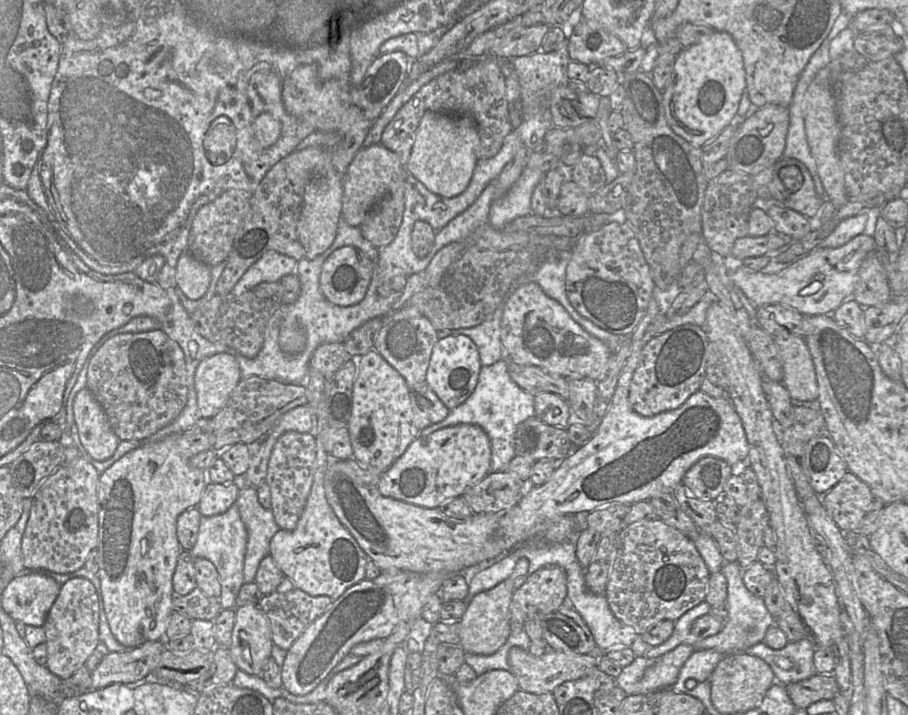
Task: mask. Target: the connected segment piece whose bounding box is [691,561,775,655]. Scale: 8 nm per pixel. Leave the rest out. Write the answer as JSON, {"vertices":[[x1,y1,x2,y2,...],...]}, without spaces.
{"vertices":[[737,561,725,562,722,573,727,579,728,618,719,633,691,644,695,650,713,649,727,655,746,651,751,646,764,642,767,630,775,624,775,618,768,611,763,598,755,596,746,588,742,578,744,570]]}

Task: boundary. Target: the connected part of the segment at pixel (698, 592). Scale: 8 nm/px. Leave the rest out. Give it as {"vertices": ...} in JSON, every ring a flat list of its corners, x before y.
{"vertices":[[661,519,638,521,636,523,628,525,619,533,617,537,615,559,611,565,605,596,614,616,623,624,632,627,638,635,642,635,660,621,678,620,684,613,703,602,707,594,709,577,710,572,703,558,698,552,694,542,688,536,686,536,678,529,666,524]]}

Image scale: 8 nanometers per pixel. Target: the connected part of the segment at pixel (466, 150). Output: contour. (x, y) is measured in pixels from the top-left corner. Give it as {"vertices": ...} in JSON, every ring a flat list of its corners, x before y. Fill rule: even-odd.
{"vertices":[[426,112,416,130,405,170,432,193,452,198,468,187,480,159,480,138,475,121,468,115]]}

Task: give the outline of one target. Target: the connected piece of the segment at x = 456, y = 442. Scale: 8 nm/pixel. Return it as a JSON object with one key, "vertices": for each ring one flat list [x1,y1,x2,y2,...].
{"vertices":[[461,423,439,429,427,436,418,436,387,470,377,484,385,496,425,508,438,508,442,503,461,497,463,493,490,473,491,443,487,433,476,424]]}

